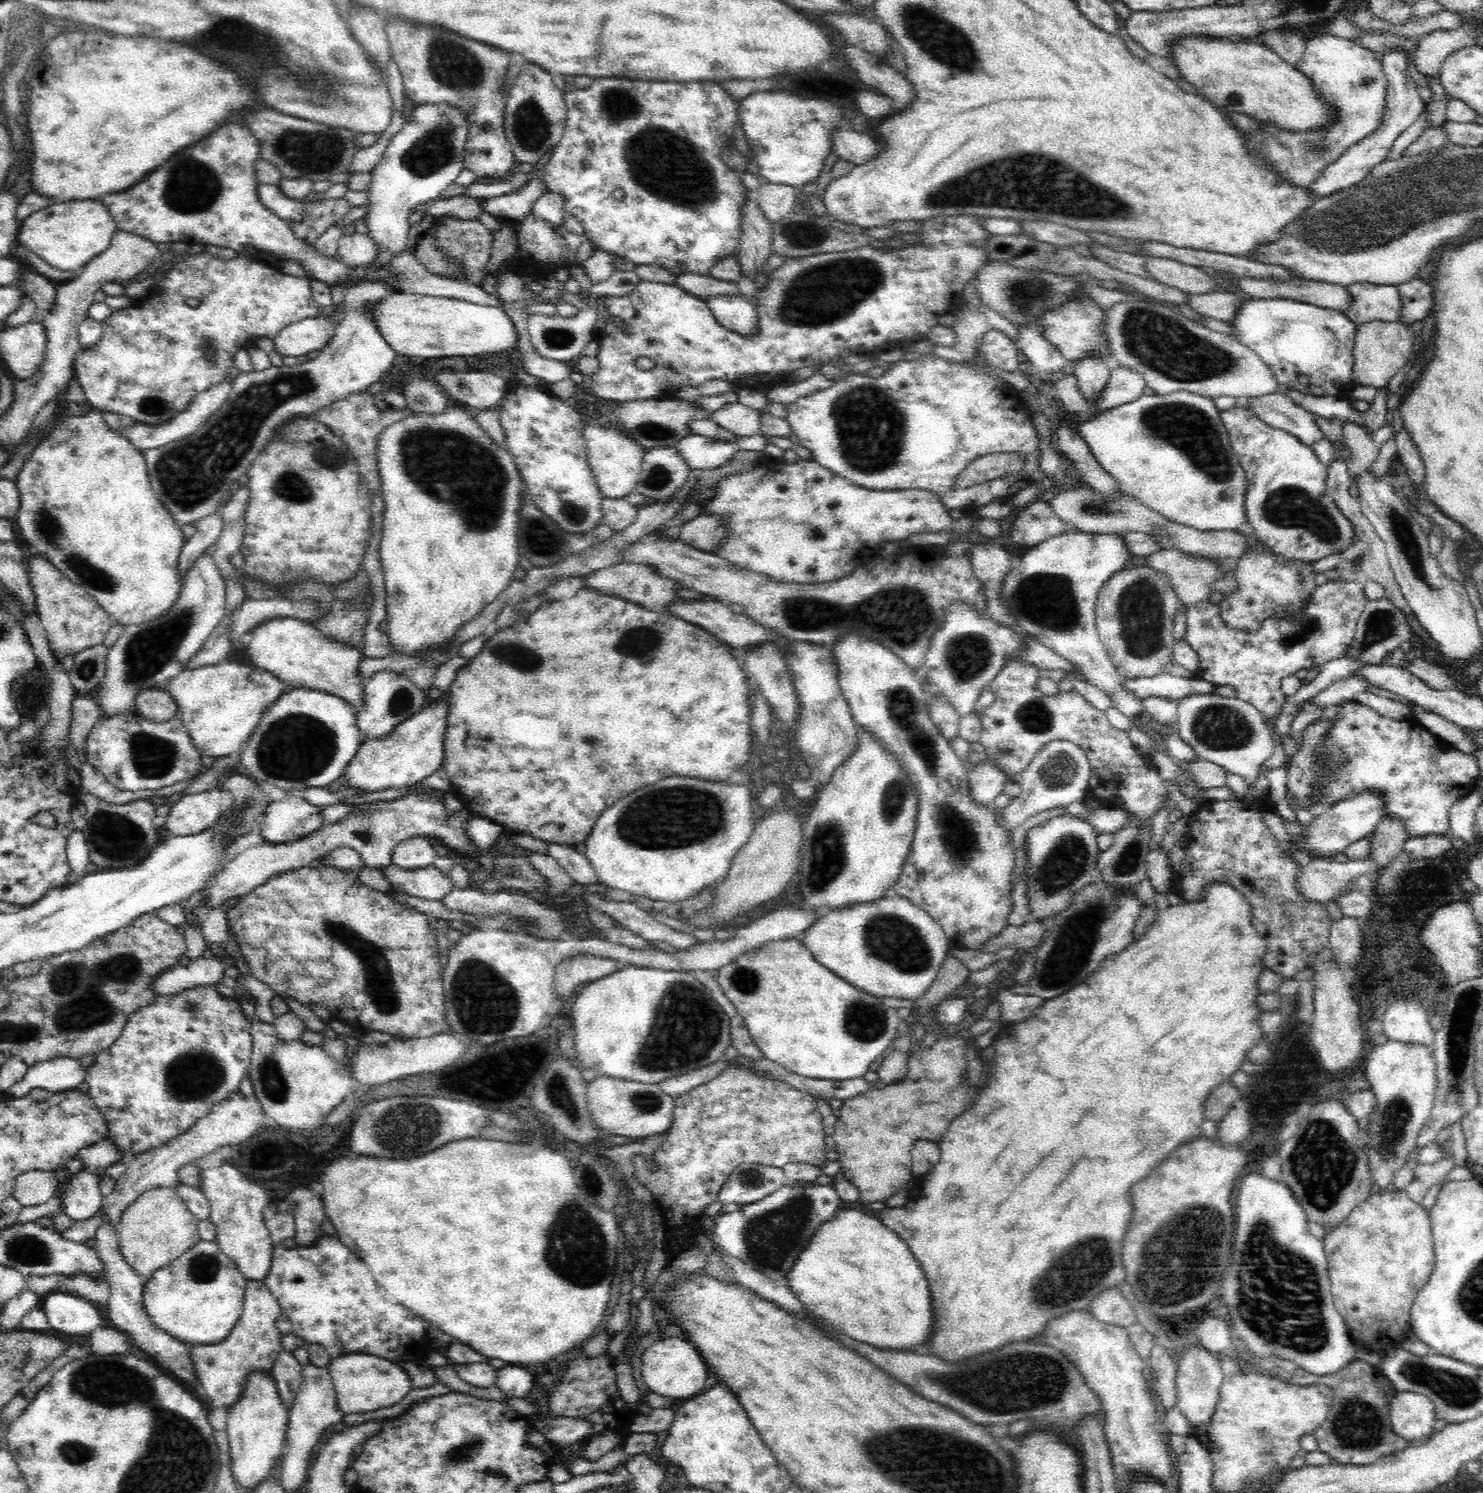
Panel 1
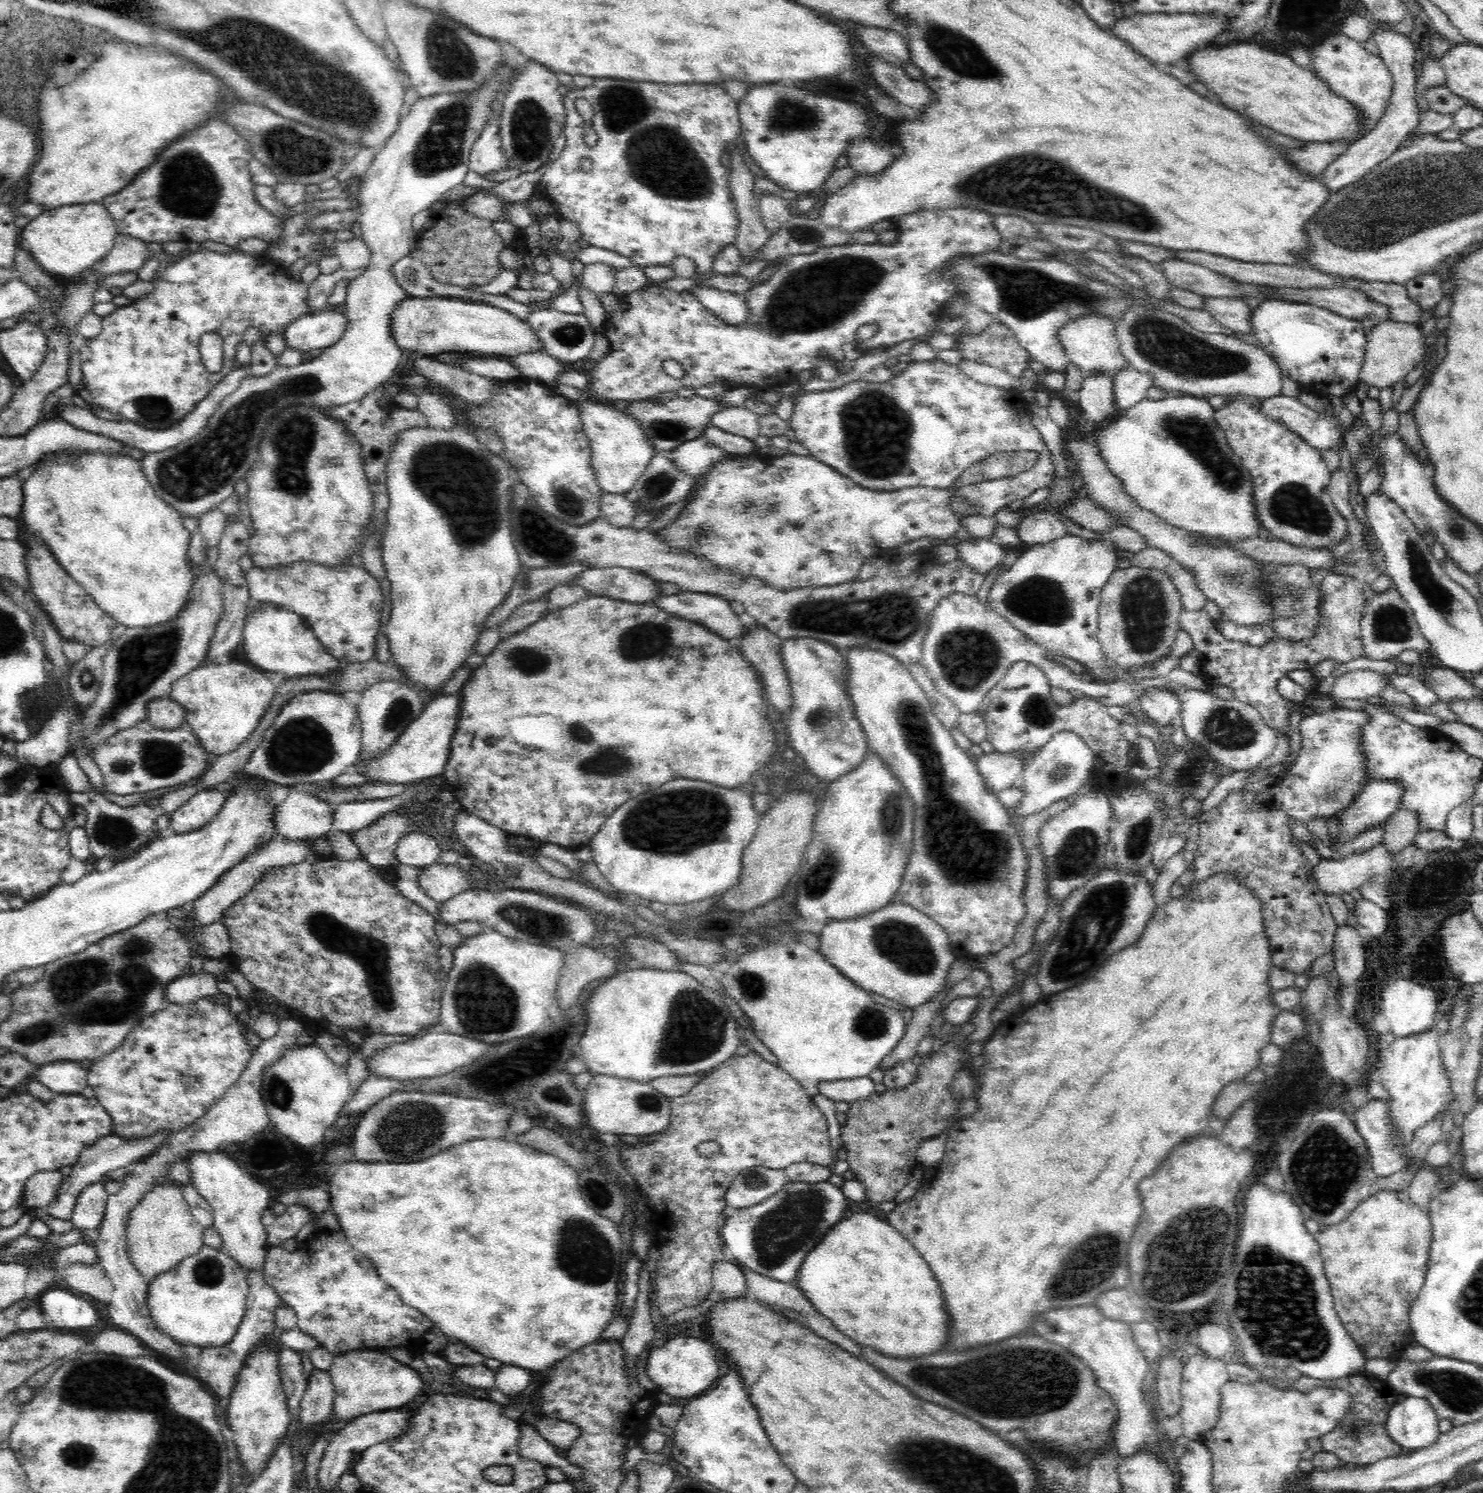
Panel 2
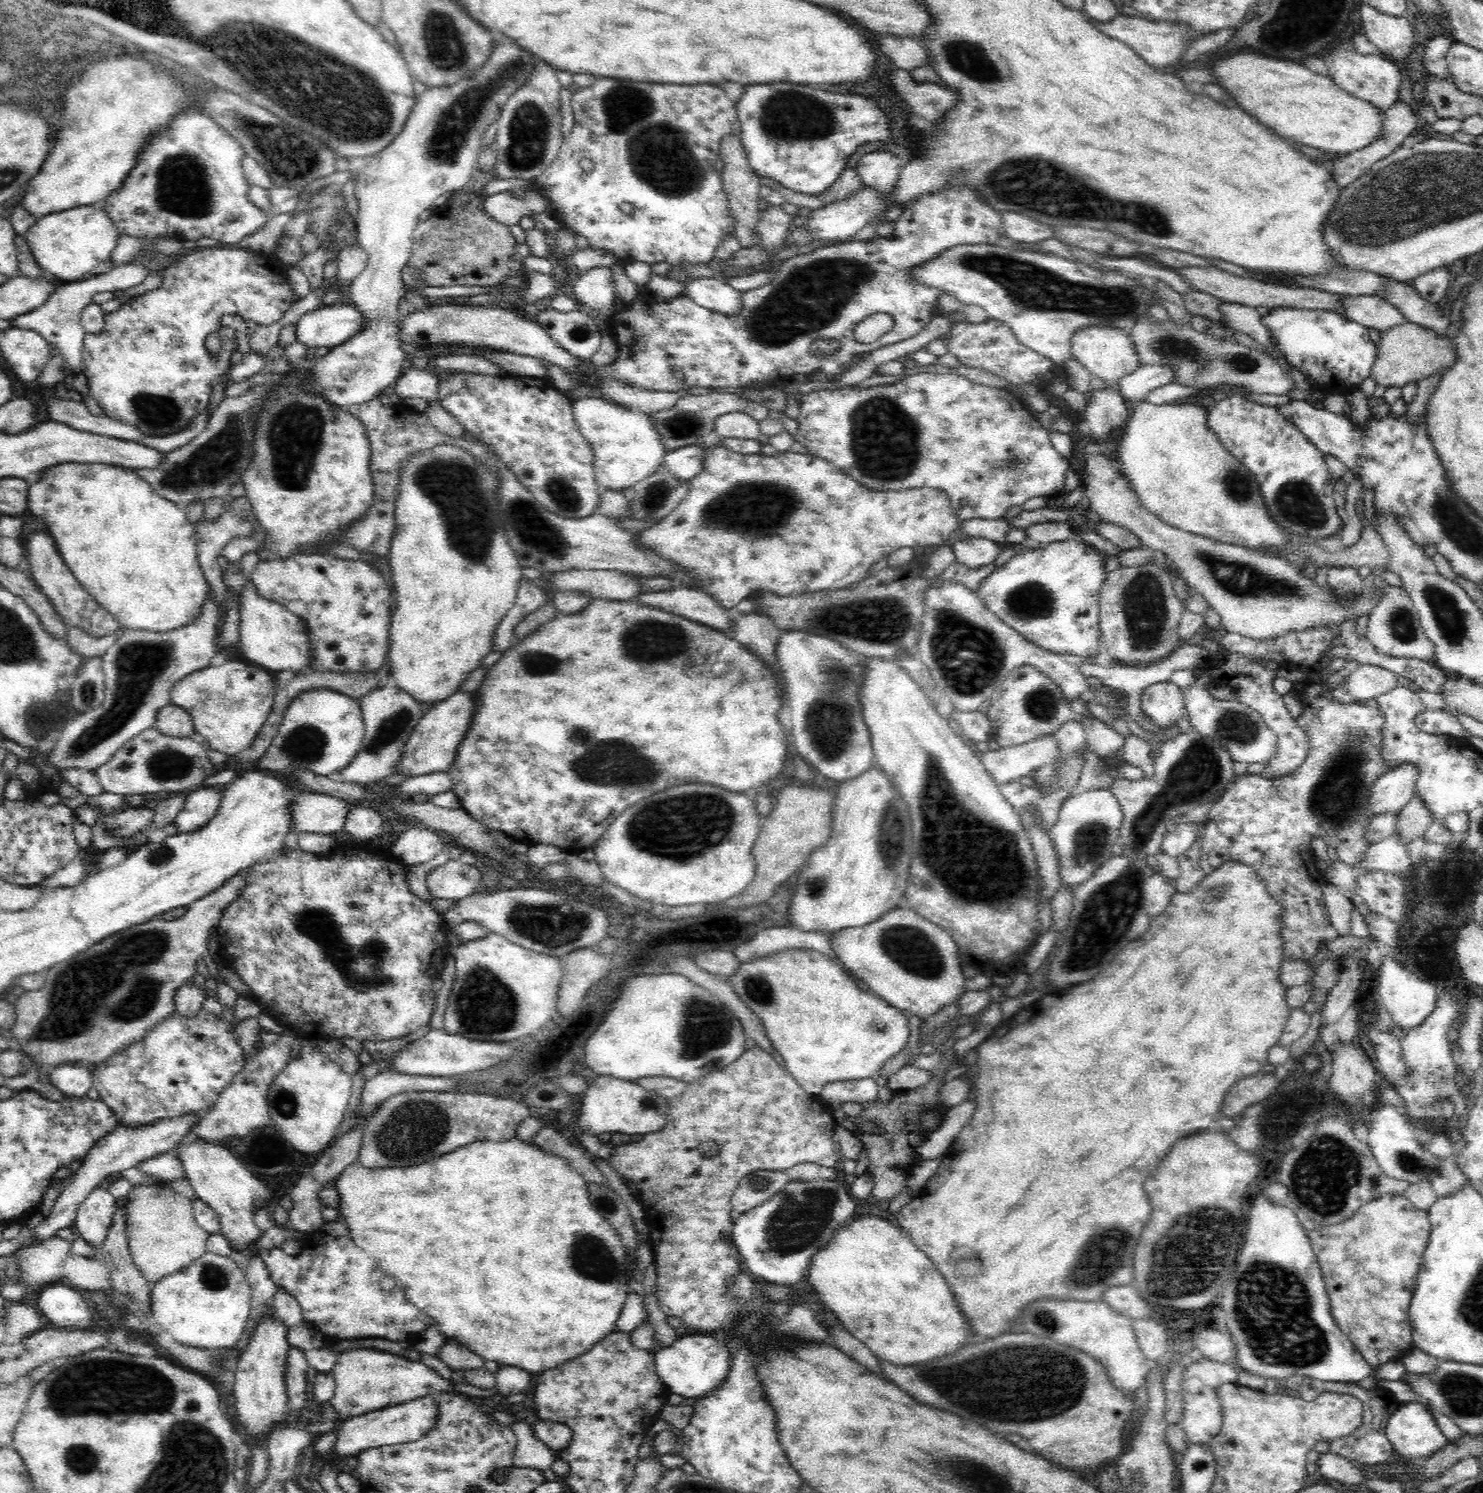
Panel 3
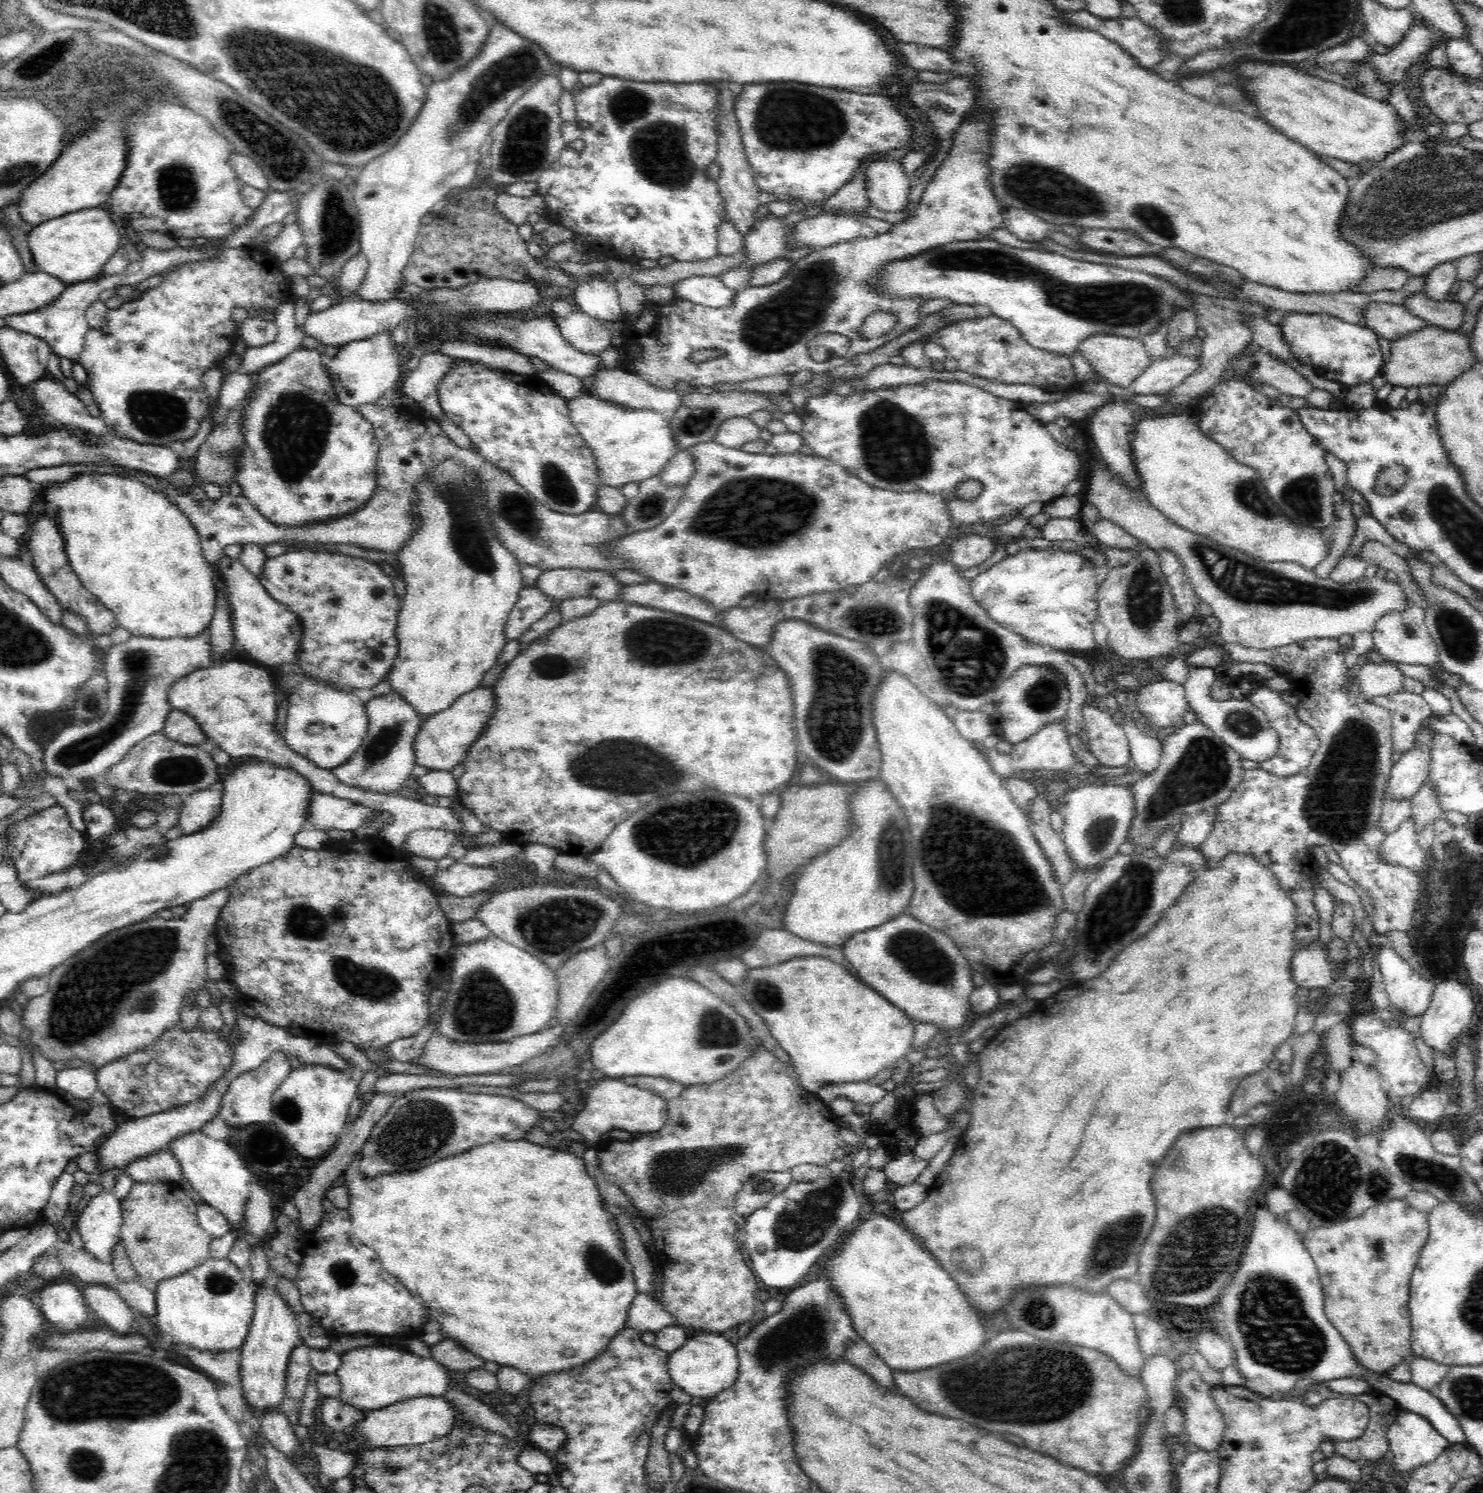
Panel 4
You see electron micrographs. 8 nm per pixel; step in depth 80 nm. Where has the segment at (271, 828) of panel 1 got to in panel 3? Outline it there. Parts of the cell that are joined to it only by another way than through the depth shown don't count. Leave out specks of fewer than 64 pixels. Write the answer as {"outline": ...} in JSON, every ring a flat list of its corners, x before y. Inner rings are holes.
{"outline":[[300,789,290,808,293,811,291,832,333,835,345,831,353,805,344,799,319,793,304,793]]}

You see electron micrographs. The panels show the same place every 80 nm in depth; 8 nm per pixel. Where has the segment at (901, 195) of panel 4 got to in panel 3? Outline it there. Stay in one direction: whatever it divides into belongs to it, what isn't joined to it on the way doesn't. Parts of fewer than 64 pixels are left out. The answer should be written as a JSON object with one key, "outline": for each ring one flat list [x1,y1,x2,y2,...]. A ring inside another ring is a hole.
{"outline":[[872,151,858,160,856,170,863,184,875,188,881,196,892,196,903,164,903,159,888,151]]}

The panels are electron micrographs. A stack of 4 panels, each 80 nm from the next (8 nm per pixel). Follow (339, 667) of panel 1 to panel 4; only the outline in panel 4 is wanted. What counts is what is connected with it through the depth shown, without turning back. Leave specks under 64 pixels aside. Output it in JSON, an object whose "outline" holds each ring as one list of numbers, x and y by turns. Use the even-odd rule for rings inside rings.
{"outline":[[224,555,218,562,217,570,226,583,236,645,260,664,278,667,284,662,297,663,298,636,301,634,301,622,298,615,290,612,286,605,274,601,274,598,271,598,264,589,258,575,246,569,239,558,234,559]]}

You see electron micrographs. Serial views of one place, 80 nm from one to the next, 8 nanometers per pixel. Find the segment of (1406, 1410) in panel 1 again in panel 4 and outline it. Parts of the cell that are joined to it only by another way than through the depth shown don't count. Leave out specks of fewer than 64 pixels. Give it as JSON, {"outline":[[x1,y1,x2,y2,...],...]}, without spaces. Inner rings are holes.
{"outline":[[1402,1409,1395,1422,1388,1428,1386,1436,1391,1452,1387,1458,1391,1460,1392,1474,1396,1476,1410,1476,1416,1468,1434,1462,1450,1446,1448,1440,1434,1429,1425,1417]]}

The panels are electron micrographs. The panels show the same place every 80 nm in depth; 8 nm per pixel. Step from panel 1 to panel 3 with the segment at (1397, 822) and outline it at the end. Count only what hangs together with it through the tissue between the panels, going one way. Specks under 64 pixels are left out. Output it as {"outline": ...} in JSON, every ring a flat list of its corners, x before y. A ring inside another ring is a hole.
{"outline":[[1416,795,1409,800,1409,804,1402,811,1398,812,1398,816,1396,834,1401,834,1405,844,1424,836,1435,820,1433,812,1428,809,1421,797]]}

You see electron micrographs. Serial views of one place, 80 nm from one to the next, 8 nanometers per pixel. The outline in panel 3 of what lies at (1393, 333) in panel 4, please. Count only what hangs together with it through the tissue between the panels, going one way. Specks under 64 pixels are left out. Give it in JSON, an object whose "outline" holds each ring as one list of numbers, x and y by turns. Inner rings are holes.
{"outline":[[1342,294,1342,305,1346,307,1344,310,1346,318,1368,329,1380,331,1381,334,1409,322,1398,307,1384,301,1378,294,1372,296]]}

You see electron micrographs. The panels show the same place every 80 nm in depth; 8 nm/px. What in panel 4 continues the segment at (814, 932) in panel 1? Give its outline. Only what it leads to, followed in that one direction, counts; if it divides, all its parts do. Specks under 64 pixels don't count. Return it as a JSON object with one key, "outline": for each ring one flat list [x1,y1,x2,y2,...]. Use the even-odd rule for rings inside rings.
{"outline":[[906,913,898,914,896,918,880,926,856,934,842,947,842,952,866,984,870,984,876,992,903,1010,912,1021,936,1024,939,1028,962,1028,964,1031,976,1017,970,1009,969,998,978,986,972,978,974,970,968,965,968,960,944,932,920,922,913,916]]}

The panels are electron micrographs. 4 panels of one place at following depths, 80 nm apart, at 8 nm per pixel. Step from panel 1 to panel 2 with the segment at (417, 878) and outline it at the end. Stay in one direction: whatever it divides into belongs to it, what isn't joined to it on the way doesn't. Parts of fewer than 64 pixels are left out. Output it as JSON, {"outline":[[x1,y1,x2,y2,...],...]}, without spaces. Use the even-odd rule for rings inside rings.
{"outline":[[435,863,422,870,418,881,425,893,440,904,473,888,470,873,464,872,458,863]]}

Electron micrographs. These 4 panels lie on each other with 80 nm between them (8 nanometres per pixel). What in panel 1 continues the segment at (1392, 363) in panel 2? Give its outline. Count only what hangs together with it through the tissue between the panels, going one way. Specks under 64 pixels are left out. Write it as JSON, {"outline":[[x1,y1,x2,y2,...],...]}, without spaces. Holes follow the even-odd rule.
{"outline":[[1374,320,1357,326,1354,348,1355,364,1352,366,1354,384,1372,386,1376,389,1386,387,1390,380,1412,359,1415,340,1409,324]]}

